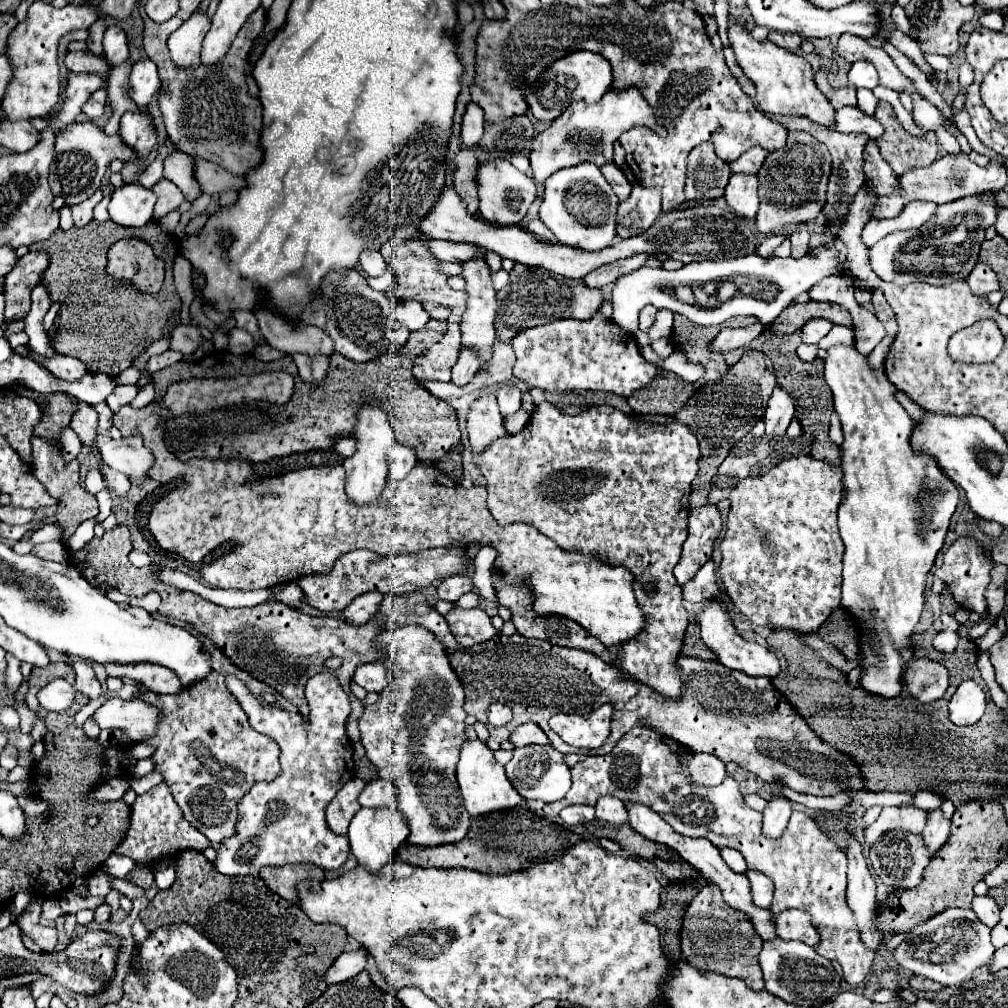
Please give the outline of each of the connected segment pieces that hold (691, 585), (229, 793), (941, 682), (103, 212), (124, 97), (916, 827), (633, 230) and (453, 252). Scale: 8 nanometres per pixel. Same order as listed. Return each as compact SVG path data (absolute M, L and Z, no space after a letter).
M708 561L694 575L692 581L682 585L682 591L684 591L684 599L688 599L688 601L700 601L700 599L706 599L706 597L718 599L720 591L716 587L716 567L714 567L714 563Z
M212 671L204 681L178 695L138 691L134 697L148 701L148 705L160 711L156 733L142 743L154 747L150 755L154 771L164 775L164 783L170 787L188 823L212 843L230 837L234 833L240 797L254 783L274 781L280 775L280 747L276 741L256 733L248 725L246 713L226 689L224 675L218 671Z
M922 657L906 663L902 681L912 697L916 697L922 703L932 703L944 697L950 685L950 675L942 663Z
M104 195L104 199L94 207L94 217L92 217L92 221L96 221L96 223L102 223L102 221L106 221L108 219L108 201L110 201L110 195Z
M132 61L122 63L120 67L112 69L112 75L106 83L108 89L108 99L110 99L110 107L112 107L112 116L108 120L104 131L107 135L112 136L118 133L120 126L120 117L128 111L144 113L148 115L150 111L146 107L137 106L130 97L128 97L128 77L130 77L130 69L132 69Z
M886 807L882 809L880 817L864 831L864 845L872 847L886 831L904 829L910 833L922 833L926 821L924 809L914 807Z
M634 185L628 201L622 201L616 217L616 231L622 239L644 233L660 217L660 193L656 189L646 189Z
M430 239L428 249L438 259L450 261L450 263L464 263L464 261L470 261L472 257L486 257L486 251L472 243L448 243L448 241Z

